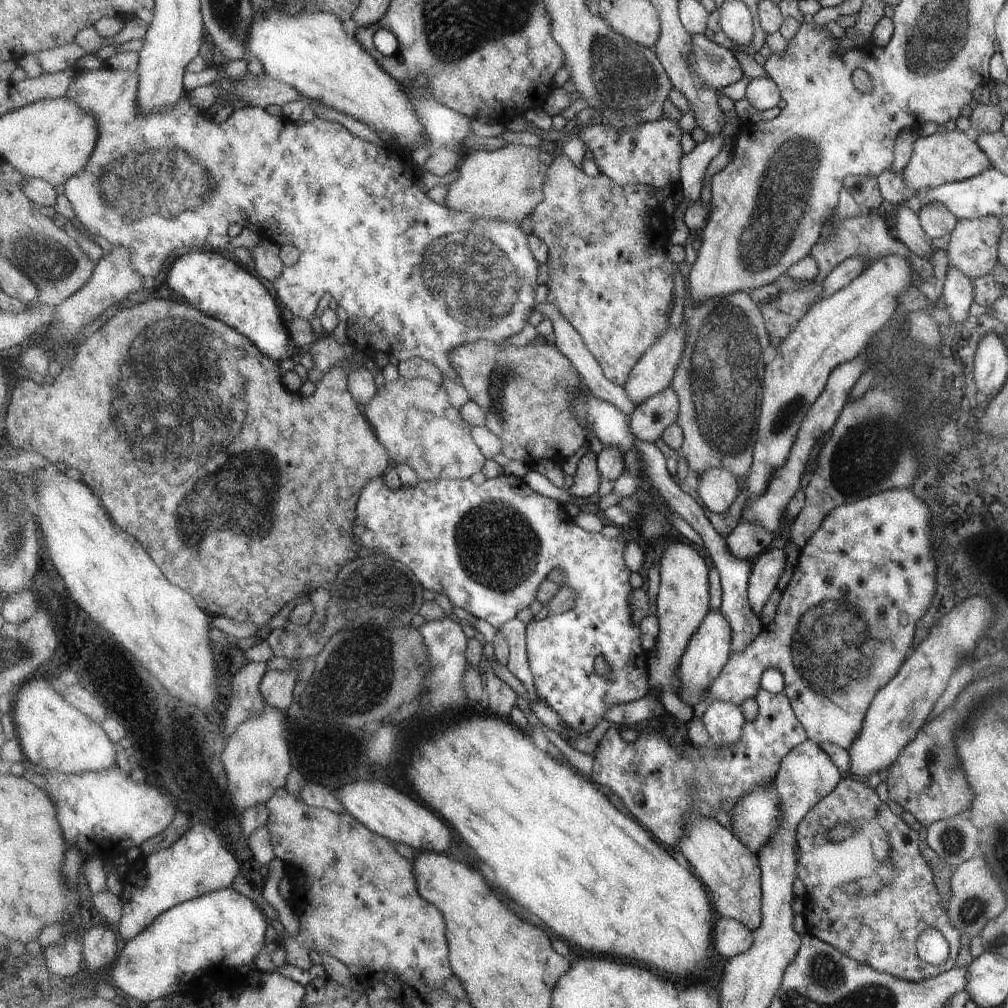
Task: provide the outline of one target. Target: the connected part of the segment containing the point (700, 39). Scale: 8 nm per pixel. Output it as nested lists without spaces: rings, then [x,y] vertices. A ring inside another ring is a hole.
[[[703,34],[692,36],[691,64],[700,78],[716,89],[727,88],[743,74],[735,54]]]

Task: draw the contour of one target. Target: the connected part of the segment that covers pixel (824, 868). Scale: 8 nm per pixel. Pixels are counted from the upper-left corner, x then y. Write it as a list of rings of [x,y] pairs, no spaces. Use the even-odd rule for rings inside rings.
[[[841,777],[836,788],[813,805],[796,826],[796,854],[799,856],[796,874],[804,882],[806,890],[802,914],[808,933],[873,970],[912,983],[951,969],[961,944],[961,932],[952,925],[947,910],[939,906],[941,898],[935,890],[931,871],[919,854],[917,836],[917,831],[911,830],[899,816],[895,816],[872,788],[853,777]],[[926,928],[938,930],[948,942],[948,955],[941,964],[932,965],[917,956],[917,936]]]

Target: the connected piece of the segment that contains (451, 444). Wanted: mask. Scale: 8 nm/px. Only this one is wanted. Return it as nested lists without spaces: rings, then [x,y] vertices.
[[[400,376],[396,381],[387,381],[385,386],[378,389],[377,394],[362,408],[376,430],[379,440],[387,447],[393,464],[410,465],[423,480],[467,480],[473,474],[482,472],[488,461],[471,436],[473,426],[463,420],[459,408],[454,408],[449,404],[449,394],[445,386],[437,384],[434,380],[428,378],[407,380]]]

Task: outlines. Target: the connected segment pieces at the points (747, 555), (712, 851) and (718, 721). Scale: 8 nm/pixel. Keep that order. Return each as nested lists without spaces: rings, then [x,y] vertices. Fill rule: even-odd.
[[[741,521],[726,538],[731,556],[744,561],[754,560],[761,551],[777,539],[774,533],[763,530],[753,523]]]
[[[693,813],[688,818],[688,832],[679,850],[695,866],[692,871],[708,886],[719,917],[742,922],[750,929],[760,924],[763,891],[760,889],[759,859],[733,836],[731,830],[717,819]]]
[[[721,699],[707,705],[701,720],[709,734],[707,744],[711,747],[725,747],[736,743],[746,721],[740,705]]]

